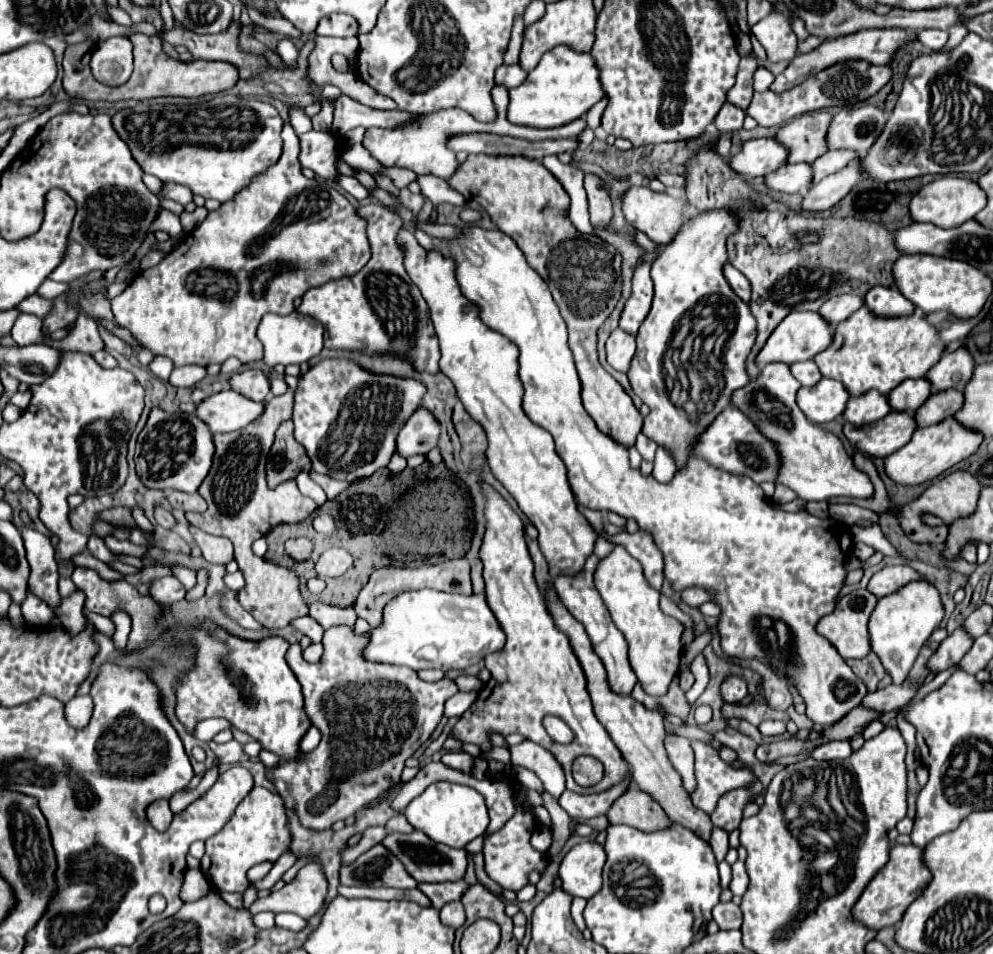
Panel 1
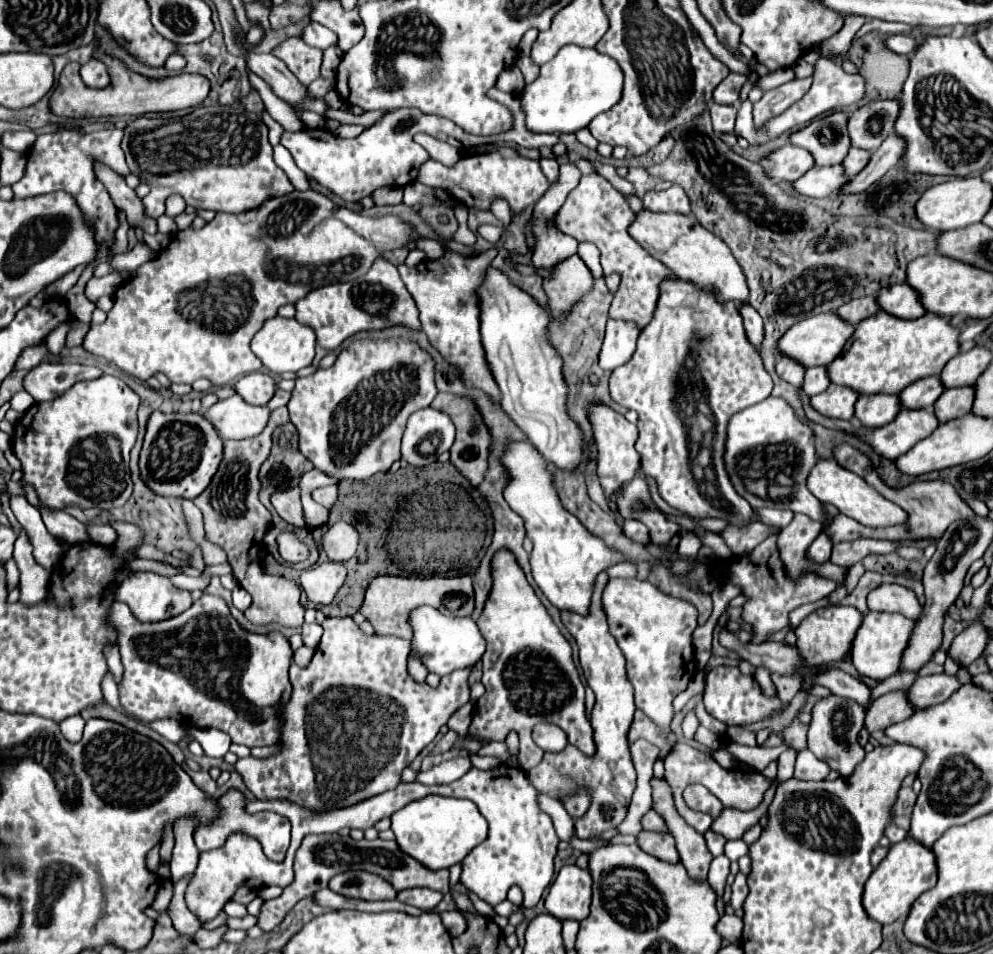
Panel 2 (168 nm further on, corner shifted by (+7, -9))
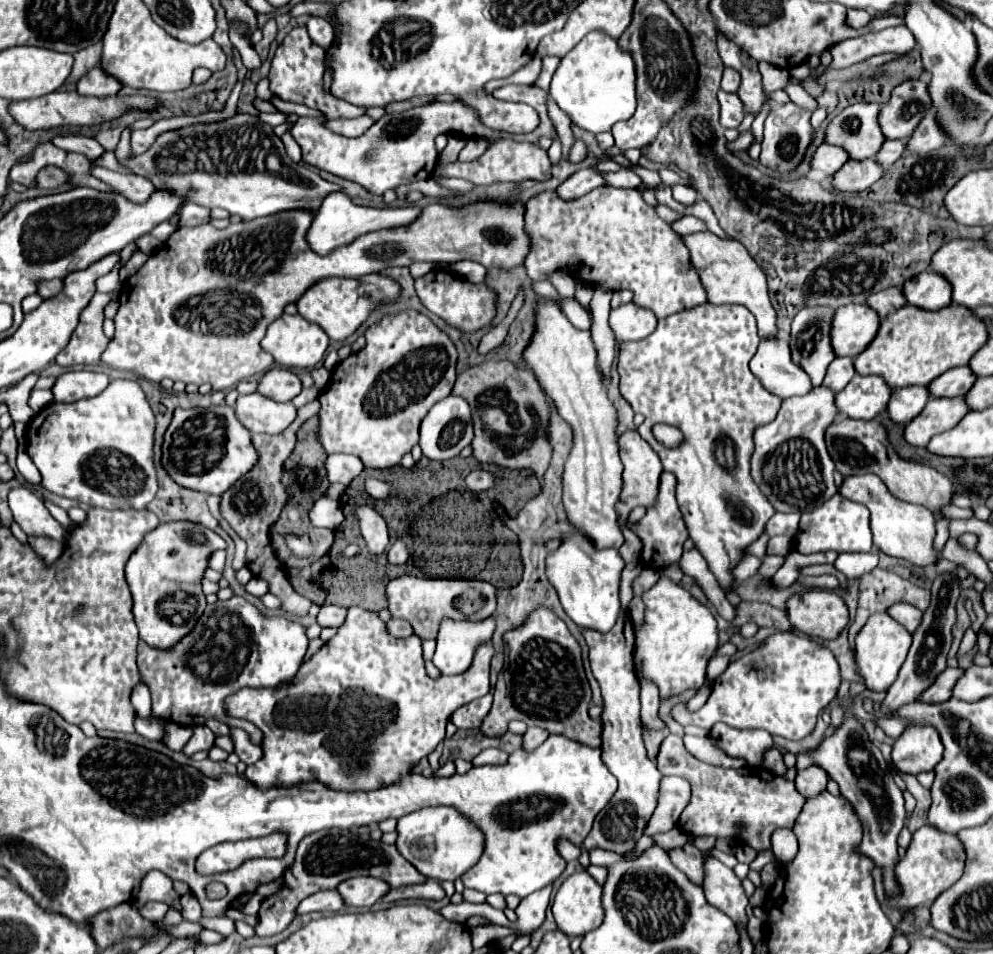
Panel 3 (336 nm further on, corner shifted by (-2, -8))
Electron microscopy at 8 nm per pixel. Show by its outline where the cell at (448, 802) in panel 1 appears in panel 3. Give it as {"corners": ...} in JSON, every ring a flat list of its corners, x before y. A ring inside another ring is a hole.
{"corners":[[427,807,397,821,397,849,399,853,427,879,455,881,471,869,483,853,483,835,469,821,451,807]]}

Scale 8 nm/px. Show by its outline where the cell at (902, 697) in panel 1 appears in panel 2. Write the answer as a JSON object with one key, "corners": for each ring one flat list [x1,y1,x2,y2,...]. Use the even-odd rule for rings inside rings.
{"corners":[[946,674,924,676,924,678,918,676,916,682,908,688,906,698,912,704,912,708,918,710,940,704,950,696,950,692,954,692,954,688,960,688,960,682,954,676,946,676]]}

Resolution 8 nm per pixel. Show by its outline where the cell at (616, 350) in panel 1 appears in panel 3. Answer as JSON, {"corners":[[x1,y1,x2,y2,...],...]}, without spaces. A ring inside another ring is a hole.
{"corners":[[625,303,611,311,609,325,615,331,617,339,645,339,655,331,657,317,651,309,641,307,637,303]]}

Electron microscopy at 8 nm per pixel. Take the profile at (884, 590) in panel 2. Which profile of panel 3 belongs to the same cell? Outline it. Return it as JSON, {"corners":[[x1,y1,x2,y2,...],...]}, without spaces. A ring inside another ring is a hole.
{"corners":[[897,603,889,609,889,615,897,621,897,623,903,623,903,627,913,633,917,631,917,627,921,625,921,617,923,613,919,609,915,609,913,605,907,605,907,603]]}

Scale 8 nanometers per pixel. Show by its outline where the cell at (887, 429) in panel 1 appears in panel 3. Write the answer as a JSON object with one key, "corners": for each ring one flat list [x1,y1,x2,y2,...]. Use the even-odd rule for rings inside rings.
{"corners":[[931,397,921,415,907,425,905,439,915,447,927,447,933,435,949,431,967,413,969,409,965,405,965,397]]}

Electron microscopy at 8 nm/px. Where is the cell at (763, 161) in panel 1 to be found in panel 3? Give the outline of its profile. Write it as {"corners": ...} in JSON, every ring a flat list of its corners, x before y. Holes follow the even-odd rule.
{"corners":[[823,143,823,145,817,149,817,153,815,153,811,165,813,165,813,169,821,169,821,171,827,171,827,173,833,175,833,173,837,173,847,161,849,161,849,153,847,153,843,147,835,147,835,145]]}

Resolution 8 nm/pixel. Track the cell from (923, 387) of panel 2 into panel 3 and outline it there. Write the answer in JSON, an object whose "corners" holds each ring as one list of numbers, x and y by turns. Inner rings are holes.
{"corners":[[955,367,947,373,943,373,935,383,929,385,931,395,935,397,959,397,965,395,973,383,977,381,977,375,969,367]]}

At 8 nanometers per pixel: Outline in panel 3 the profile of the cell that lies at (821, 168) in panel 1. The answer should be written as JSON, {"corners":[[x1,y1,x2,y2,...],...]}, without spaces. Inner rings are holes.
{"corners":[[901,139,885,141,883,147,881,147,881,151,879,151,879,155,877,155,879,163,883,163,883,167,893,165,897,159,903,157,903,153,905,153,905,145,907,145,907,141,901,141]]}

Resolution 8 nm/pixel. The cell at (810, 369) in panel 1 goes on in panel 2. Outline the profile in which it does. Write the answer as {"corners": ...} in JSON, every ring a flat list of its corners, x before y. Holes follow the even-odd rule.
{"corners":[[816,366,816,368,808,368,804,374,804,382,802,382,802,392,806,392,808,396,820,394,830,386,830,380,826,376,826,366]]}

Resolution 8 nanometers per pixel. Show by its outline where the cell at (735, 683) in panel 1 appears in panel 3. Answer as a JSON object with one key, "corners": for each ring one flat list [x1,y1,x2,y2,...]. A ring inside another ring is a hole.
{"corners":[[787,631,767,637,755,651,731,661,729,667,713,681,713,691,705,707,701,707,699,711,688,711,685,703,677,703,671,709,671,717,681,725,697,725,703,729,711,729,715,723,723,721,735,729,765,729,771,735,799,741,815,729,819,713,837,695,839,685,841,673,833,653,809,637,797,637,795,633]]}

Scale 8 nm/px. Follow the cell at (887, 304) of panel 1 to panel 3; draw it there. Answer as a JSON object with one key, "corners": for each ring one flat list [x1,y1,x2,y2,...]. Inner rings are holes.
{"corners":[[935,271,915,275,905,283,903,291,911,305,927,311,937,311,951,303,951,283]]}

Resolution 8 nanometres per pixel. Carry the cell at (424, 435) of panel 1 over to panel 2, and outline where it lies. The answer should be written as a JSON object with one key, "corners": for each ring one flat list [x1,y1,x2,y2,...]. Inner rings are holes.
{"corners":[[434,408,418,410,410,416,402,438,402,460,412,466,428,466,454,442,454,424]]}

